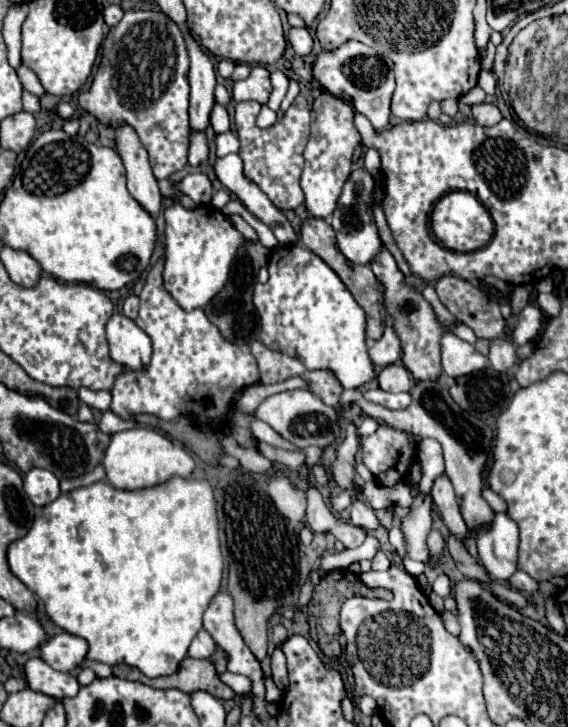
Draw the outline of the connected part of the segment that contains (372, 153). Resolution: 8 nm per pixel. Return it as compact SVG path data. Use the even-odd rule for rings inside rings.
M366 149L364 153L364 169L370 173L370 175L376 175L380 171L380 155L376 153L376 149Z

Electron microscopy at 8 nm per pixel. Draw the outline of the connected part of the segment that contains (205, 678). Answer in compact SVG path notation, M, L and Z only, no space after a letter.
M186 657L180 663L180 669L174 675L168 677L156 677L150 679L142 675L134 667L126 665L116 665L114 667L116 677L124 677L128 681L140 681L144 685L150 685L154 689L180 689L184 693L194 693L194 691L206 691L212 693L218 699L234 699L236 693L228 685L224 685L216 673L216 667L210 659L190 659Z

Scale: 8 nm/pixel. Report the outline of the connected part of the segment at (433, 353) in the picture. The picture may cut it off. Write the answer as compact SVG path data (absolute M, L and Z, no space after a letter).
M386 247L380 249L380 253L372 259L370 267L372 267L374 275L380 279L380 283L384 283L384 287L386 287L384 303L386 303L388 313L396 321L394 327L396 327L400 341L402 341L402 361L404 361L406 369L416 379L438 379L442 373L442 367L440 367L440 335L444 333L444 329L438 323L432 305L422 297L422 293L418 293L416 289L410 289L402 283L404 275L398 271L396 261Z

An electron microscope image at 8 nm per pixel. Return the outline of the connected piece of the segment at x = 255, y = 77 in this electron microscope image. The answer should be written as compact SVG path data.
M254 65L252 73L248 75L248 79L244 81L236 81L234 83L234 99L236 101L248 101L254 99L258 103L266 103L268 97L272 93L272 85L270 85L270 71L264 65Z

